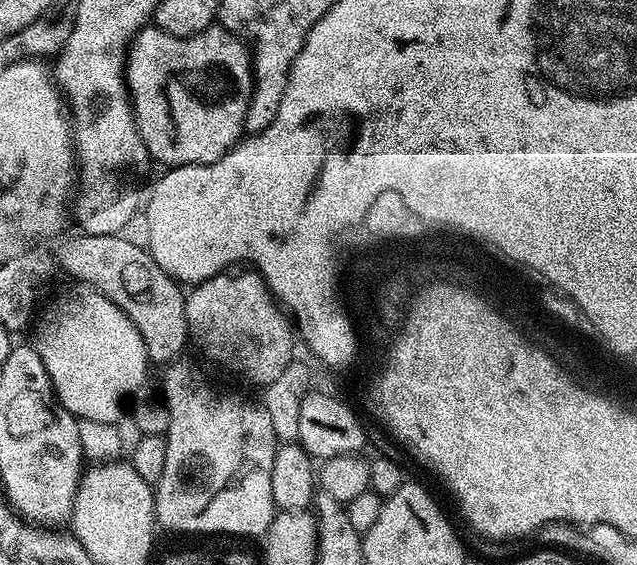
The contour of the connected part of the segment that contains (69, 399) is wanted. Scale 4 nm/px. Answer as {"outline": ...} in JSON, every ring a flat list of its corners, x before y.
{"outline":[[82,289,79,295,66,295,56,300,46,320,39,325,38,336,32,340,32,346,40,361,44,361,44,369,48,369,58,402,77,420,117,424,118,418,124,415,124,404,128,397,147,382,148,360,144,340,140,338,140,333,136,333,136,325,132,325,132,321,128,321,125,313,115,303,108,301,108,297,93,289]]}

